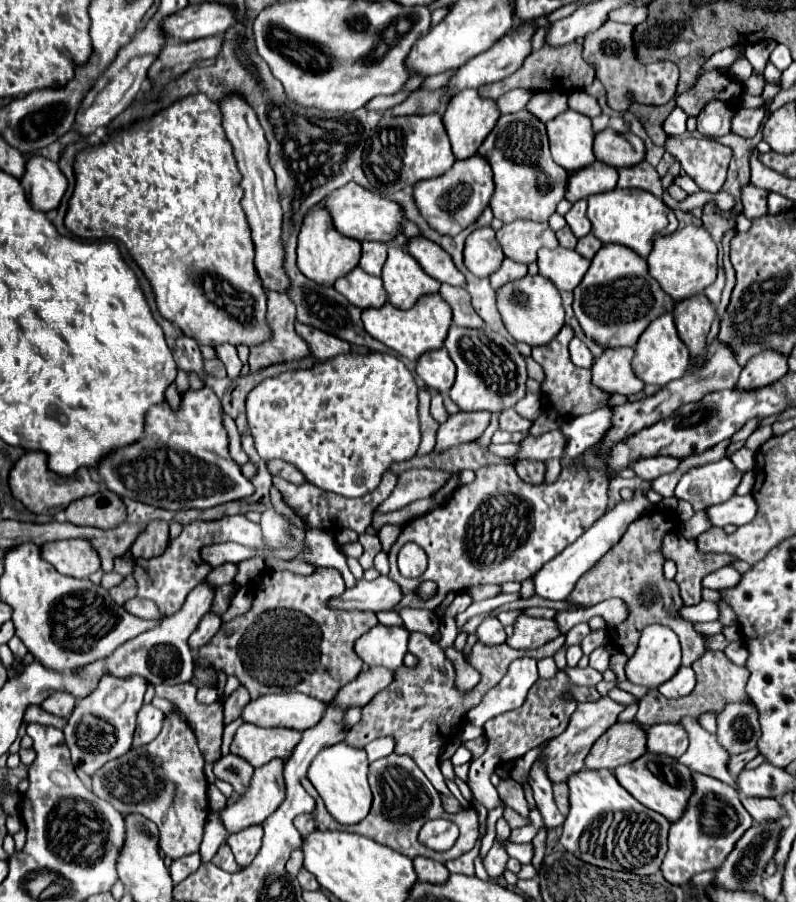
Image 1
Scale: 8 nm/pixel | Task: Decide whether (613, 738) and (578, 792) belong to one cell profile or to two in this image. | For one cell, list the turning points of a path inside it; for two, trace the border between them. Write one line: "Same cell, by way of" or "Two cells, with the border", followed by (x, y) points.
Two cells, with the border (585, 767), (590, 768), (591, 770), (607, 769), (614, 771)

